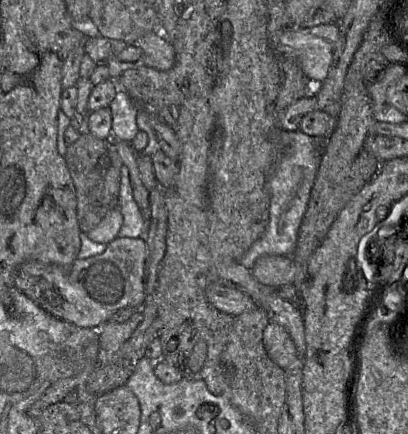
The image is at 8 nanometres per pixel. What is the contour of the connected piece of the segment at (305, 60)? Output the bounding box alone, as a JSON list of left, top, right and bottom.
[279,23,339,82]

